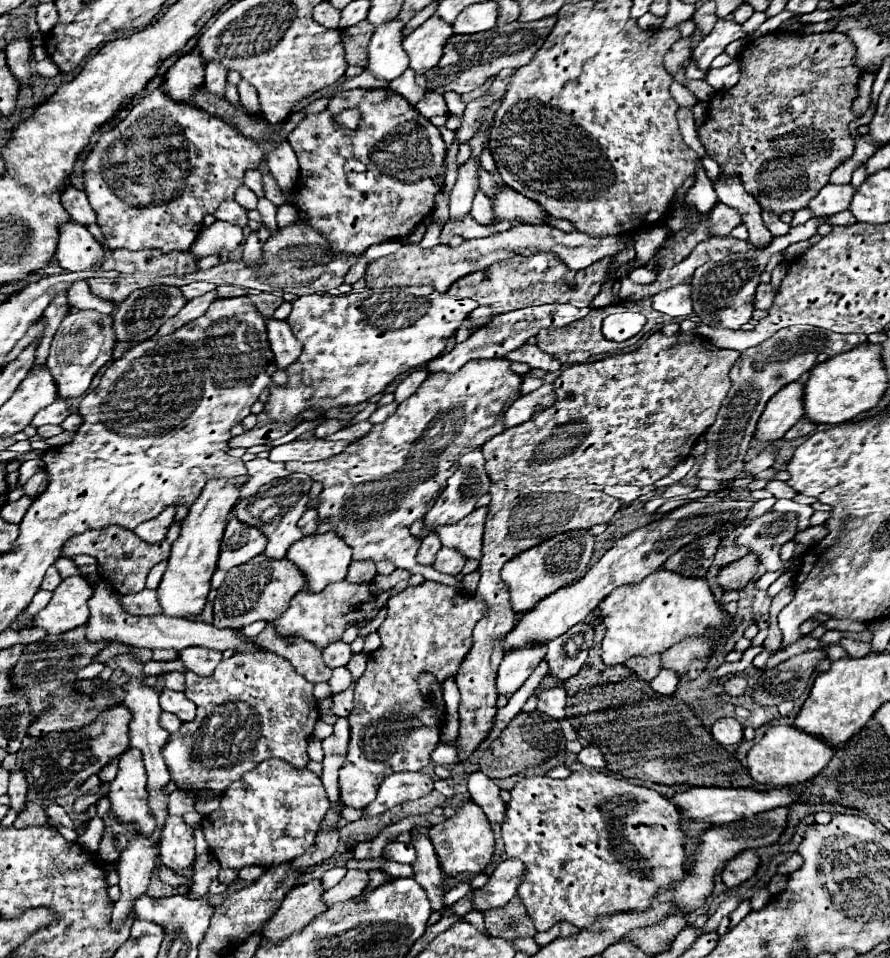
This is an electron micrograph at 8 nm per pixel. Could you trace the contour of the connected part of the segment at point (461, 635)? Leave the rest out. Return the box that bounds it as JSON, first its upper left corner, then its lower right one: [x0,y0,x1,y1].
[339,580,485,808]

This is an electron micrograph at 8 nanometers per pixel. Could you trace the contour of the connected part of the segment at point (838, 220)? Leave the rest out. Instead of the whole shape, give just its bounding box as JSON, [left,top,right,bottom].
[829,210,857,226]

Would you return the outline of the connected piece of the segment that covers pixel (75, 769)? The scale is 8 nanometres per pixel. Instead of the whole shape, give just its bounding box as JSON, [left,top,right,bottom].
[15,706,127,828]

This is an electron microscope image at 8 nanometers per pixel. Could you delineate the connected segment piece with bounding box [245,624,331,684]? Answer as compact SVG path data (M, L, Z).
M267 624L267 628L259 636L245 638L255 640L265 650L287 658L293 664L293 668L297 672L301 672L313 684L315 682L327 682L331 678L331 668L327 668L323 664L321 650L305 638L283 638L275 632L275 628L271 624Z

